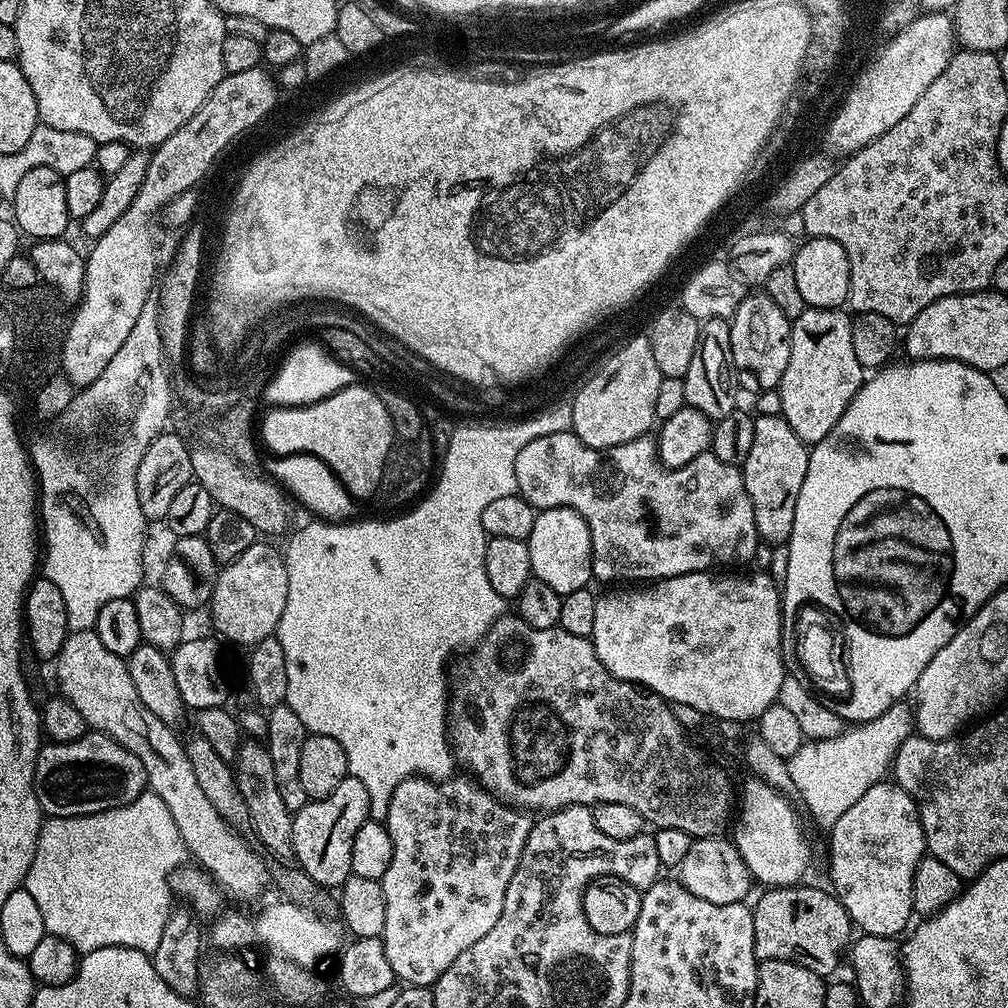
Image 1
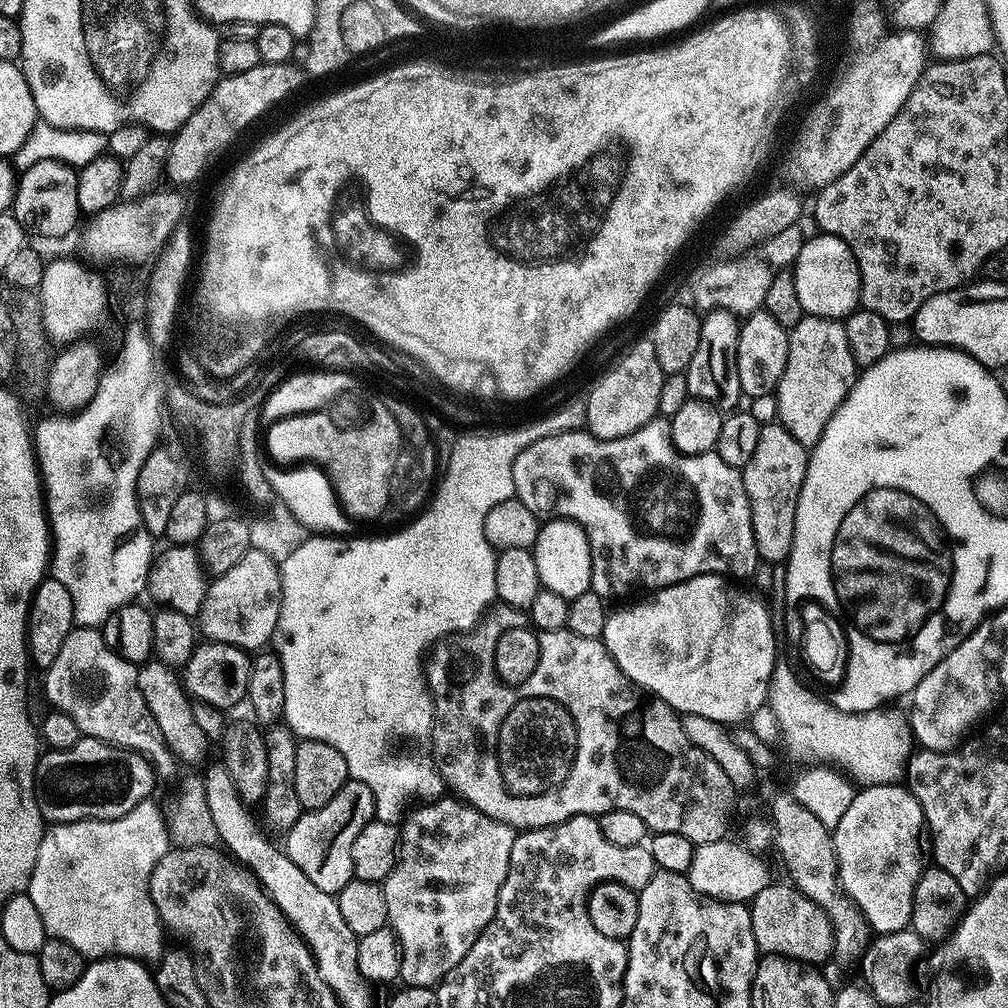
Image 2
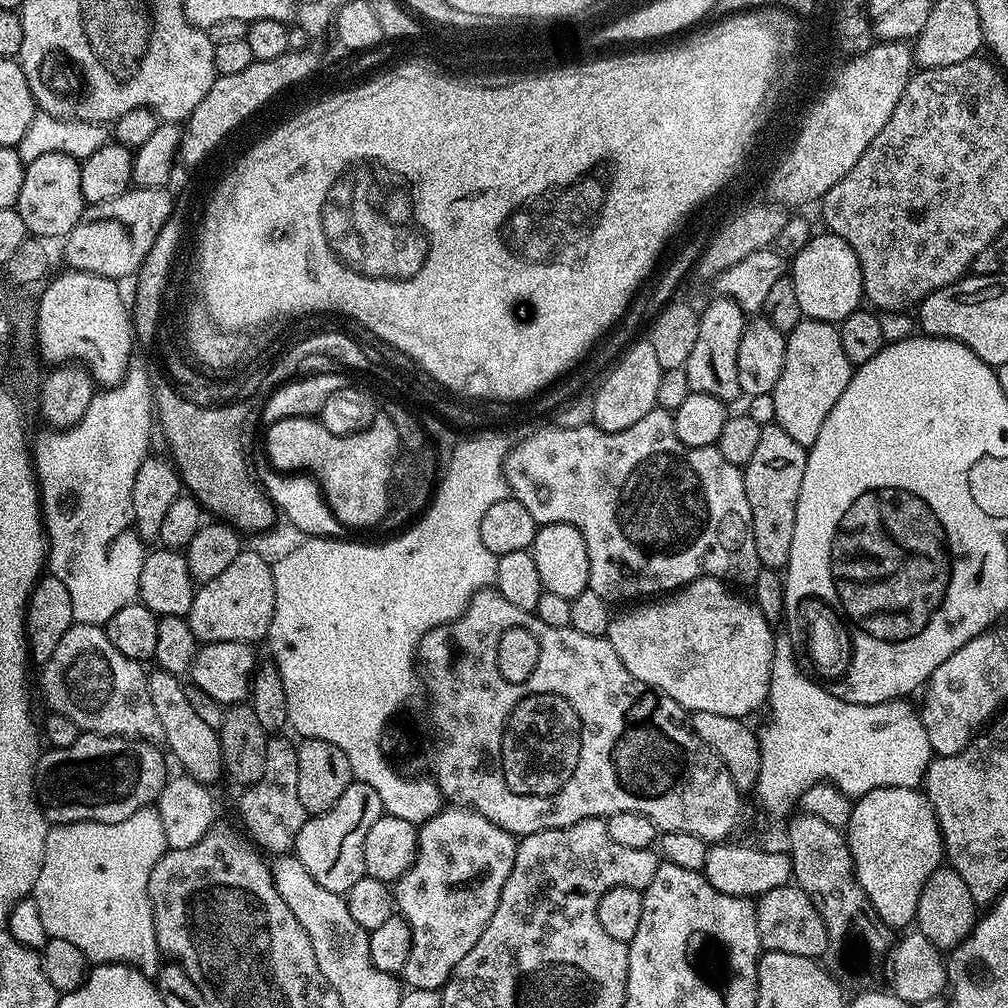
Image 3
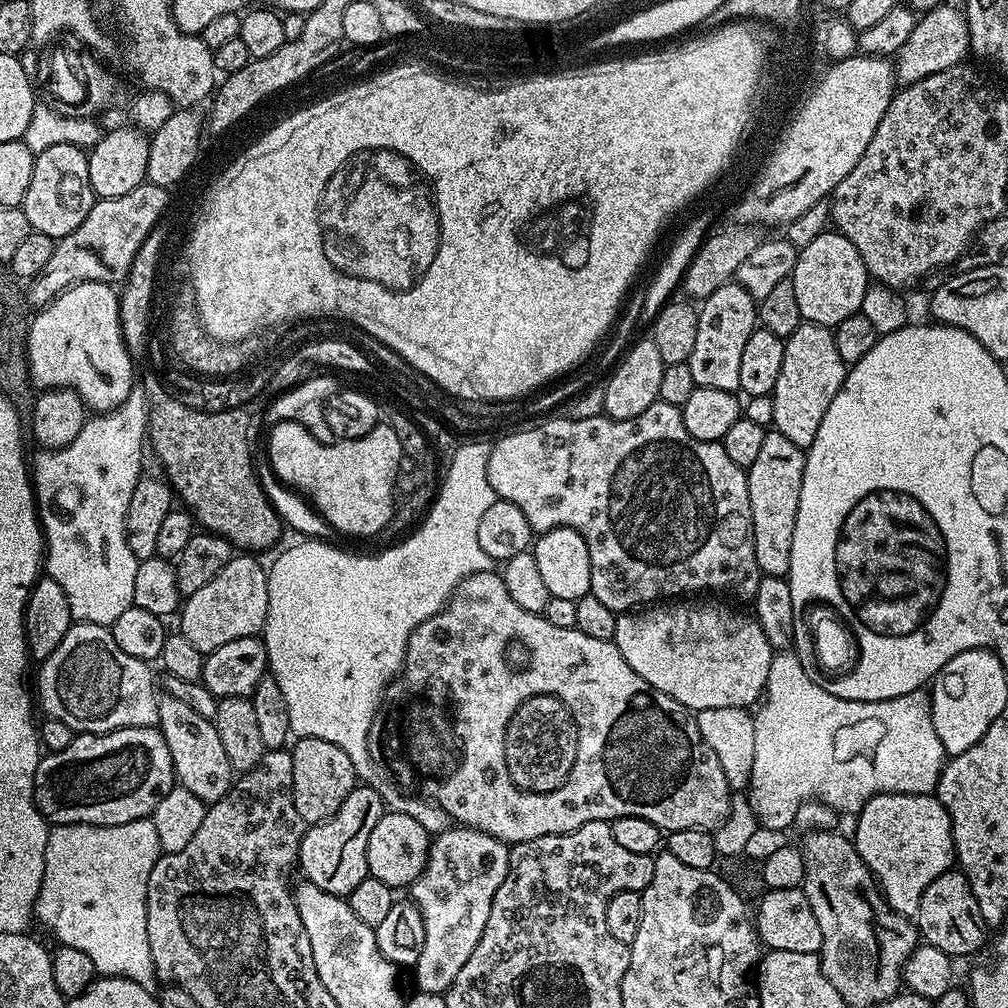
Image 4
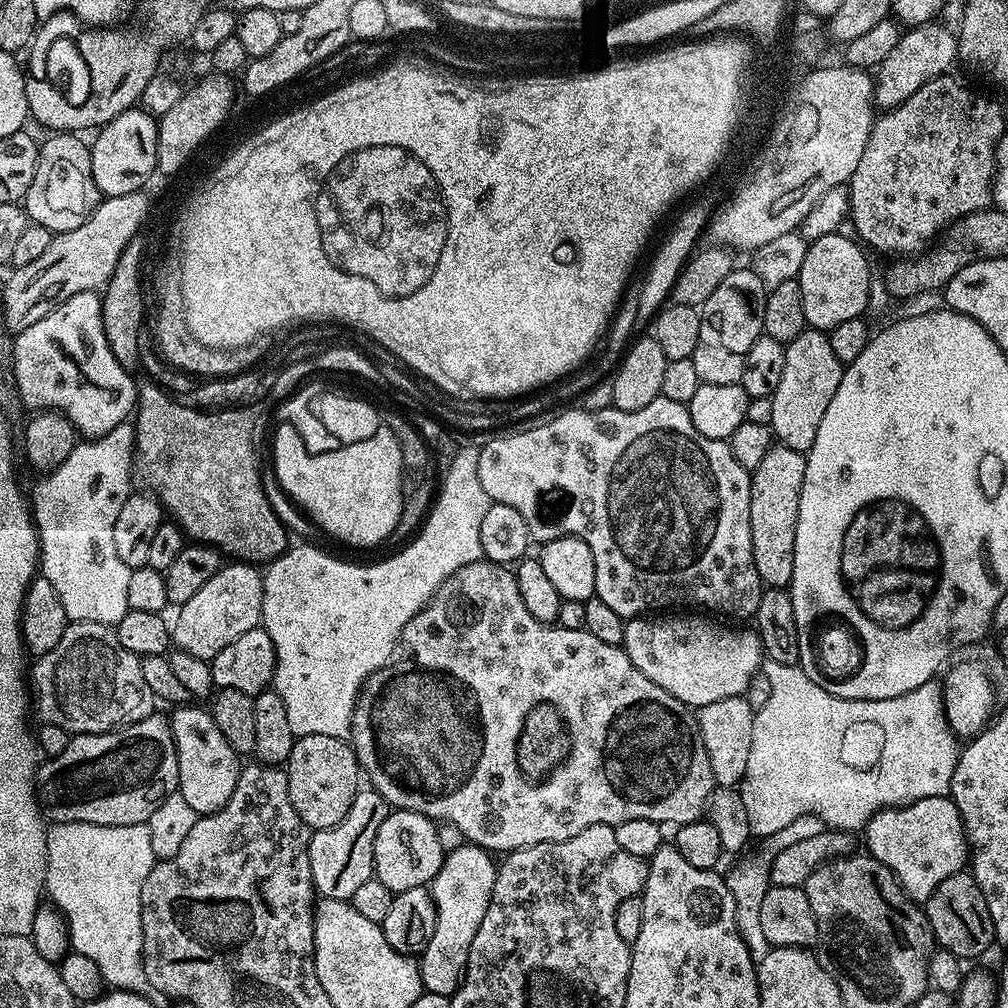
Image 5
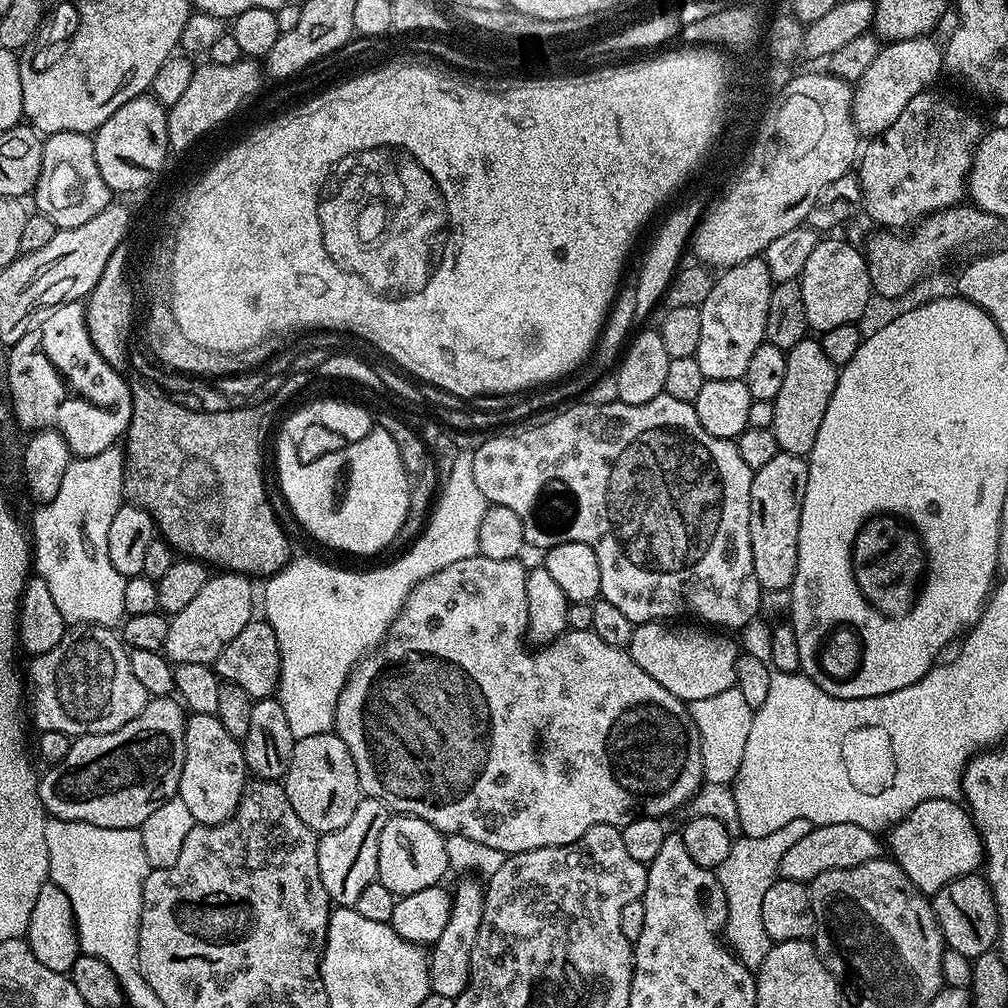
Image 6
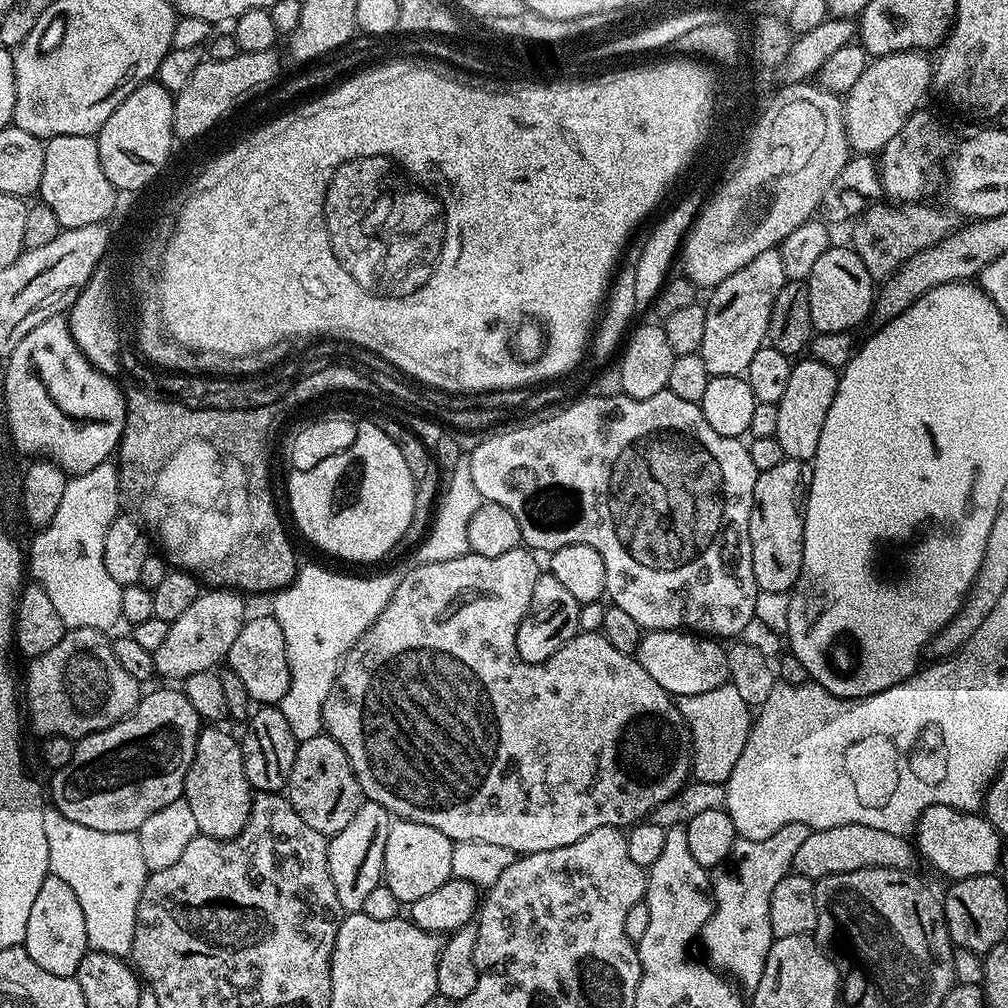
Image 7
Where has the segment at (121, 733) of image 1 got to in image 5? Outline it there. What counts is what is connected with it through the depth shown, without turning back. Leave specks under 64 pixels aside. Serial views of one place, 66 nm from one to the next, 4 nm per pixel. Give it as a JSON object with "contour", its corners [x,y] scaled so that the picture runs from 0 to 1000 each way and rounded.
{"contour":[[[84,615],[78,617],[68,618],[67,623],[62,629],[62,634],[58,637],[58,641],[54,641],[54,645],[50,645],[44,651],[35,652],[34,658],[30,663],[30,679],[34,684],[34,698],[40,701],[40,714],[53,718],[54,720],[62,720],[69,728],[82,728],[85,726],[94,726],[96,728],[101,726],[110,726],[118,724],[125,718],[132,718],[138,714],[144,714],[145,711],[152,709],[153,691],[149,681],[145,681],[145,673],[141,673],[141,661],[139,660],[140,652],[129,649],[129,645],[125,645],[121,641],[121,637],[117,637],[114,626],[106,619],[90,619]]]}

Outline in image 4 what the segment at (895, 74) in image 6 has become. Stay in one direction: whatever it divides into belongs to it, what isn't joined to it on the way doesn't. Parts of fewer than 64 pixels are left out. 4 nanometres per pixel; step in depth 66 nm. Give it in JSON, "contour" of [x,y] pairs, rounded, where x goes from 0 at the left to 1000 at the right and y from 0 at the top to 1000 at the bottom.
{"contour":[[[935,2],[930,8],[920,9],[910,19],[903,38],[899,38],[887,57],[889,78],[894,84],[906,83],[923,73],[931,73],[957,63],[956,55],[961,55],[962,52],[962,30],[959,15],[949,8],[943,8],[940,2]]]}

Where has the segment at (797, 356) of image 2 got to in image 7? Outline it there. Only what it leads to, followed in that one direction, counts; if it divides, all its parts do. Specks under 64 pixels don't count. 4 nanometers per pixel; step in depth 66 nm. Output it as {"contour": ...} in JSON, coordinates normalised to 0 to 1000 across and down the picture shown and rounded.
{"contour":[[[794,355],[787,360],[784,379],[769,402],[772,407],[772,427],[769,434],[781,455],[804,458],[810,452],[812,435],[815,435],[815,423],[819,419],[819,411],[823,411],[823,399],[827,399],[830,376],[830,366],[811,357]]]}

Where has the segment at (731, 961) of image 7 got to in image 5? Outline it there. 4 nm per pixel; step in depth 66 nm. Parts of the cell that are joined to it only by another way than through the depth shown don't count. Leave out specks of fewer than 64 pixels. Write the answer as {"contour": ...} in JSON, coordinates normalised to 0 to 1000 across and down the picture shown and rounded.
{"contour":[[[800,808],[796,812],[788,812],[788,815],[784,815],[784,819],[776,819],[776,823],[772,823],[772,827],[761,830],[755,836],[758,838],[755,839],[754,845],[740,850],[735,857],[728,858],[723,865],[720,865],[722,882],[724,887],[728,887],[730,896],[730,918],[747,952],[753,954],[762,945],[764,939],[756,928],[755,904],[756,891],[760,891],[760,883],[764,879],[766,853],[776,843],[780,843],[780,839],[788,839],[788,835],[796,835],[796,831],[808,831],[808,827],[815,827],[817,824],[819,824],[819,815],[810,808]]]}

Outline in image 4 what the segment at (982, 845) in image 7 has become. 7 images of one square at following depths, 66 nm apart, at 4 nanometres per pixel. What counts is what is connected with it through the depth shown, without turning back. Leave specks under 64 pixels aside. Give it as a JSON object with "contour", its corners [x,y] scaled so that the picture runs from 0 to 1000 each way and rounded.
{"contour":[[[872,786],[855,799],[849,813],[847,836],[857,858],[865,865],[865,870],[873,878],[877,893],[891,907],[908,910],[911,895],[919,887],[919,879],[931,871],[931,867],[941,864],[948,852],[944,816],[941,808],[928,789],[891,788],[890,786]]]}

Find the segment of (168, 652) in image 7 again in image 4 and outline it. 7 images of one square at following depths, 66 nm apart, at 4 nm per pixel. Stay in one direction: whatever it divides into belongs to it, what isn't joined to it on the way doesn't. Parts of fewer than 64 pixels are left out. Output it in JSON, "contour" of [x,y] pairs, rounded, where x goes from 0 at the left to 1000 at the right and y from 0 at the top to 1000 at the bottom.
{"contour":[[[234,550],[229,558],[220,562],[212,577],[204,577],[200,585],[192,585],[178,604],[178,630],[187,634],[191,641],[203,649],[232,637],[232,633],[258,631],[264,617],[266,604],[266,569],[263,561],[258,561],[253,551]]]}

